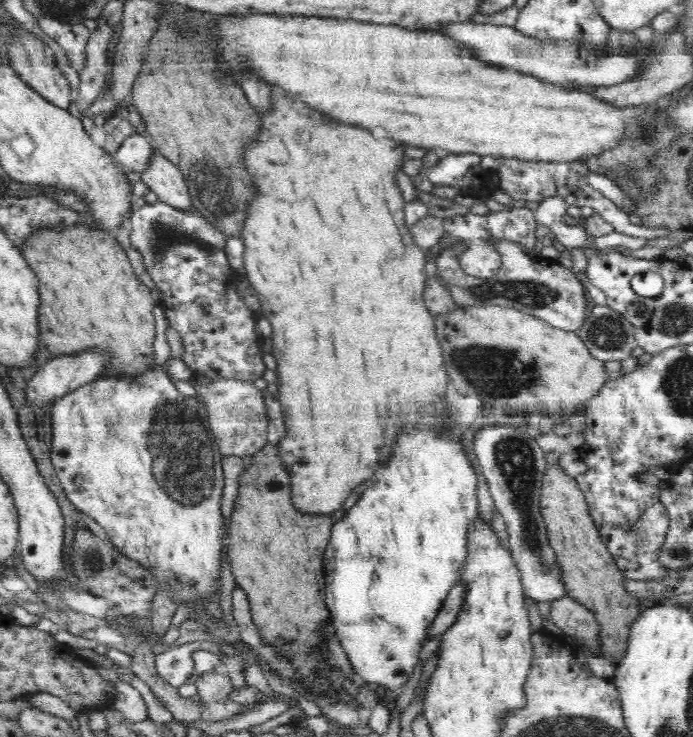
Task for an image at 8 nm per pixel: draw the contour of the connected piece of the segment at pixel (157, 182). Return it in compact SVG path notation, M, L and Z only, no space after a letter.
M154 148L154 156L150 158L146 170L141 173L141 180L154 191L158 201L179 210L196 212L179 168L162 157L158 149Z

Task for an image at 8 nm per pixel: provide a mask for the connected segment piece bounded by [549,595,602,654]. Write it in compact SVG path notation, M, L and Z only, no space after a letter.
M565 597L553 600L550 603L550 617L556 626L560 626L564 633L578 642L586 644L592 652L598 654L598 648L602 652L602 638L600 638L600 624L590 609L578 601Z

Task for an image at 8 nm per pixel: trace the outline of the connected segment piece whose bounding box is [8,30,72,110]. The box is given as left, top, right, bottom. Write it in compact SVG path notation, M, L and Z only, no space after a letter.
M22 30L14 40L12 40L12 48L10 48L10 56L8 56L11 67L19 74L19 77L30 88L39 92L48 102L67 110L72 104L72 90L70 85L63 76L60 68L56 67L56 59L54 53L46 43L40 38L34 38L28 30Z

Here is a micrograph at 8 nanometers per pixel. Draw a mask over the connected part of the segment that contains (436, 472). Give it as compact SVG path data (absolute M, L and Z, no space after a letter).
M407 429L404 433L398 434L396 438L396 448L386 462L384 468L378 468L372 484L368 490L364 490L362 498L358 504L335 518L331 530L331 537L324 555L325 574L325 602L331 614L331 622L336 627L336 639L344 648L347 658L352 663L358 679L363 680L366 685L389 689L389 695L400 692L400 688L410 680L416 664L420 661L420 651L422 650L429 628L438 616L448 592L460 581L460 572L464 568L464 562L468 560L468 526L472 520L476 520L476 512L479 506L478 482L480 477L474 472L472 464L464 458L462 454L462 444L456 436L446 434L446 436L434 436L434 434L422 434L422 431Z

